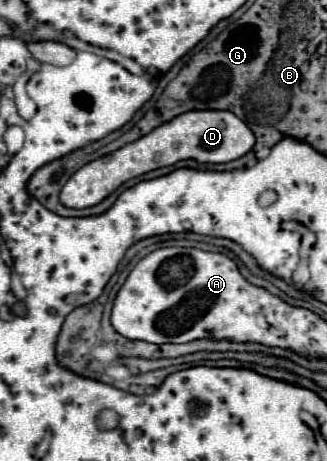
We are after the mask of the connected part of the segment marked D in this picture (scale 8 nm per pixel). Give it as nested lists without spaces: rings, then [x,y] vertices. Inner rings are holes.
[[[191,110],[179,114],[177,118],[157,126],[157,130],[149,132],[145,138],[131,142],[109,156],[97,158],[83,168],[79,168],[63,186],[61,202],[69,208],[89,208],[105,200],[111,192],[115,192],[123,182],[137,178],[155,168],[171,166],[179,160],[193,158],[203,164],[223,164],[247,154],[255,144],[253,132],[247,128],[243,120],[239,120],[229,110]]]

